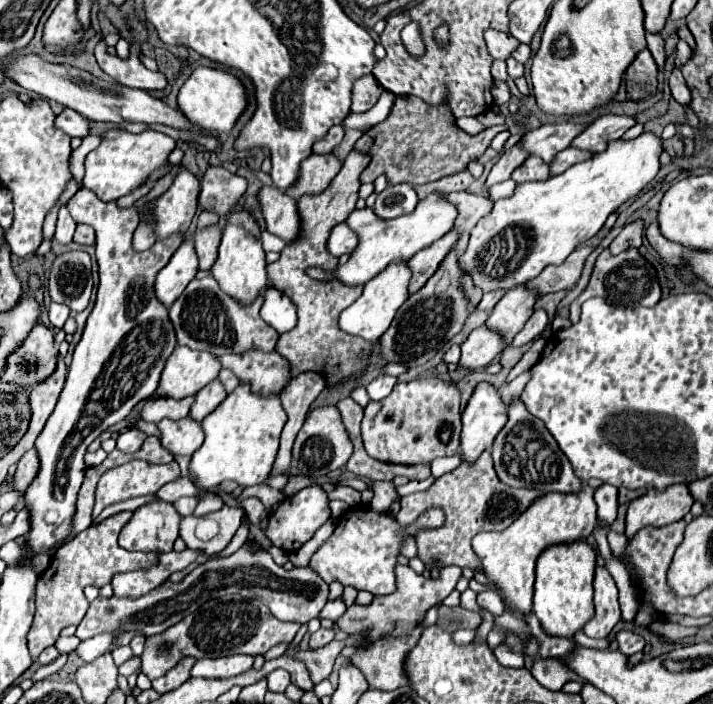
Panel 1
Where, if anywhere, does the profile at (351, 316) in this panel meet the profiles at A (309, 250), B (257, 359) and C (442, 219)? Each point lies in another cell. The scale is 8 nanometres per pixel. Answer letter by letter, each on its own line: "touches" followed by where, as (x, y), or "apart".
A: touches (349, 332)
B: apart
C: touches (384, 269)

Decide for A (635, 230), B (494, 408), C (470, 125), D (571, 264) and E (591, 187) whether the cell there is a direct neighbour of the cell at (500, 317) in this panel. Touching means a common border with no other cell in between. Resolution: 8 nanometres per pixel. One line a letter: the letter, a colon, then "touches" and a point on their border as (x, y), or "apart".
A: apart
B: apart
C: apart
D: touches (534, 288)
E: touches (515, 286)

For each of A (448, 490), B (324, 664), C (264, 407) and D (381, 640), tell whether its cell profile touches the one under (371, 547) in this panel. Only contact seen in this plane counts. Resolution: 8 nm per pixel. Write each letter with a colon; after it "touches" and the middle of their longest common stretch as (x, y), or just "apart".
A: touches (420, 515)
B: apart
C: apart
D: touches (396, 584)

